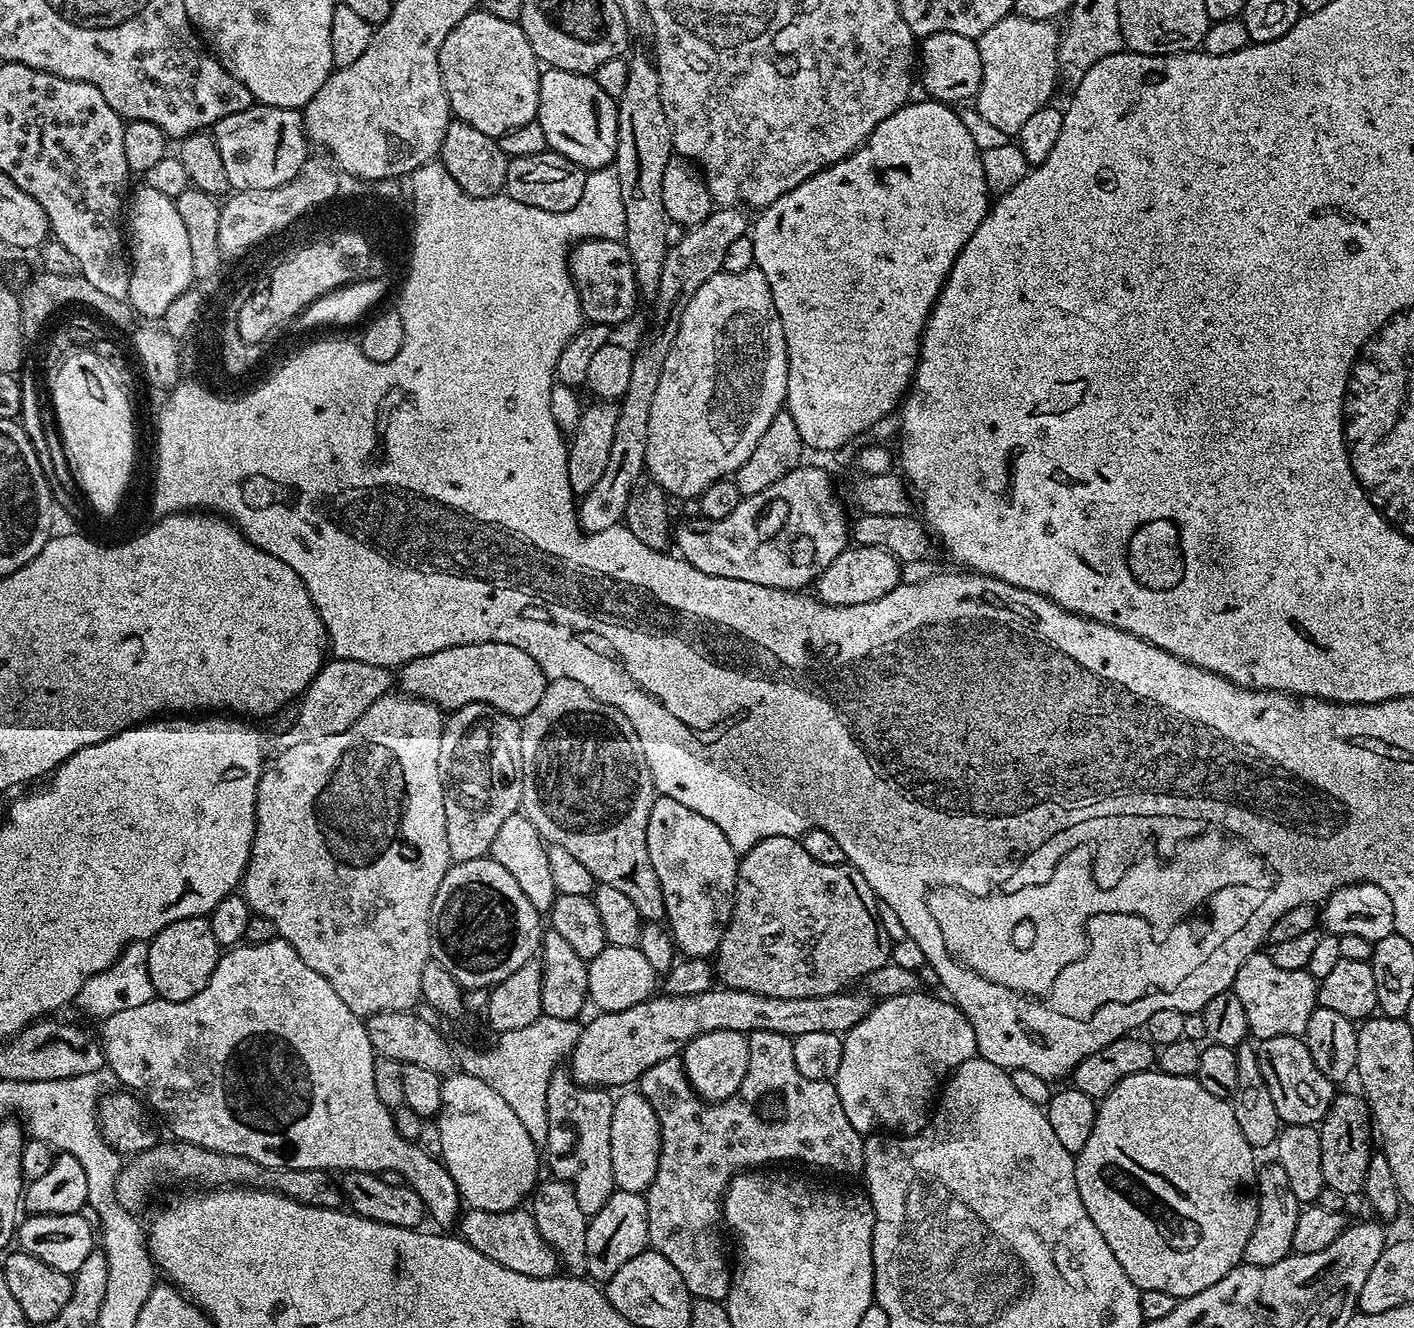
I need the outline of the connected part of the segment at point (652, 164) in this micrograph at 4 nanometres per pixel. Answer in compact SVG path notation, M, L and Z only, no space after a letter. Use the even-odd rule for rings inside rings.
M651 59L628 60L626 90L616 105L618 118L618 146L614 167L618 182L622 185L622 210L626 214L626 230L623 244L630 250L634 262L636 286L641 297L652 298L658 290L663 260L670 247L668 225L670 223L662 202L662 178L668 161L673 159L672 131L662 110L660 79Z

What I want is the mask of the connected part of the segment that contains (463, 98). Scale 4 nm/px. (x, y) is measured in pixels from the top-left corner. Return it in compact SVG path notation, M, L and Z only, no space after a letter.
M483 10L466 14L466 18L462 18L462 22L458 22L458 26L450 30L450 34L446 34L446 42L442 42L440 73L453 117L474 126L474 130L482 130L482 134L487 136L499 138L502 134L518 126L526 126L526 122L536 119L541 71L542 65L536 59L519 23L494 18L494 14Z

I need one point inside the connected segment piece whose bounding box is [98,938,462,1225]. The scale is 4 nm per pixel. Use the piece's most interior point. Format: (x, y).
(267, 1063)

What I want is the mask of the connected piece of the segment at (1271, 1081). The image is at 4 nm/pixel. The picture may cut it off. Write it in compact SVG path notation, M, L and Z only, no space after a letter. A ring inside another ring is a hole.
M1279 1036L1266 1038L1255 1045L1258 1058L1258 1070L1262 1070L1262 1078L1270 1090L1270 1098L1274 1098L1274 1107L1278 1109L1278 1118L1284 1124L1319 1125L1324 1115L1330 1110L1332 1099L1338 1094L1337 1085L1318 1066L1314 1066L1314 1058L1310 1058L1310 1050L1303 1039L1298 1036Z

